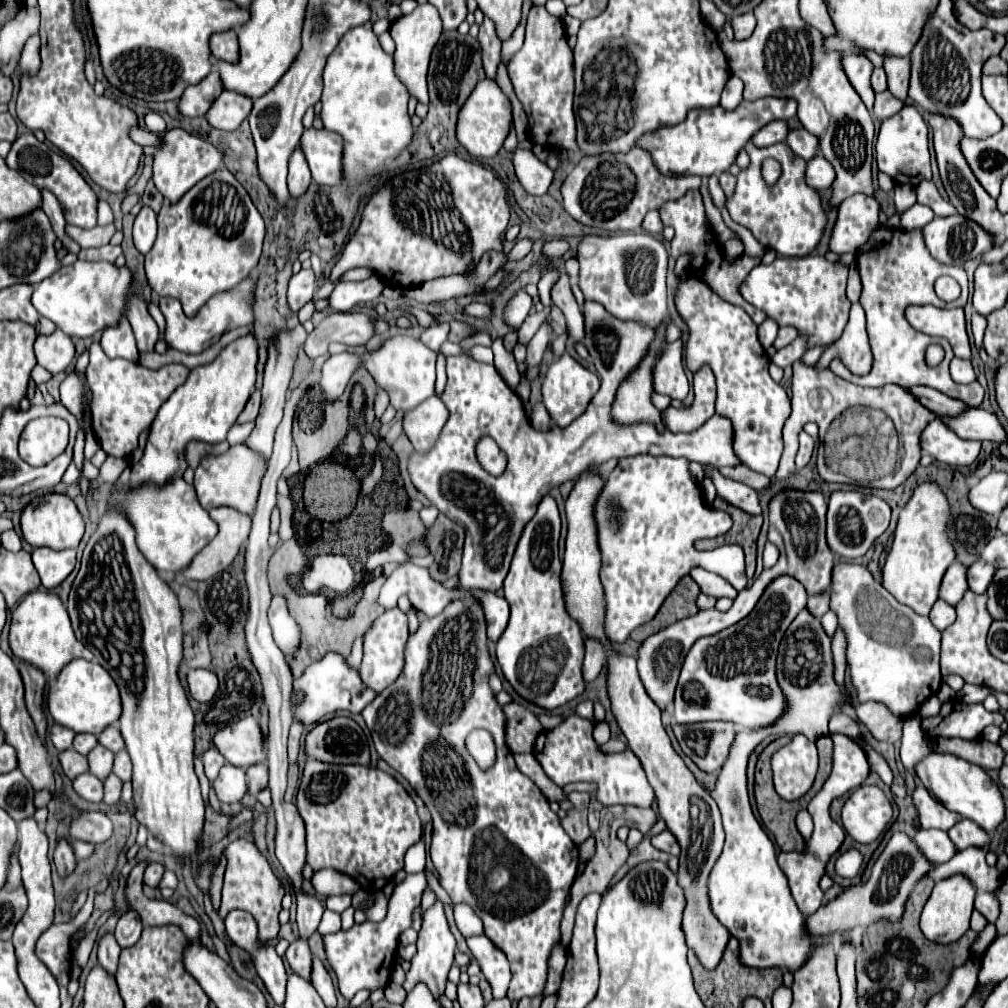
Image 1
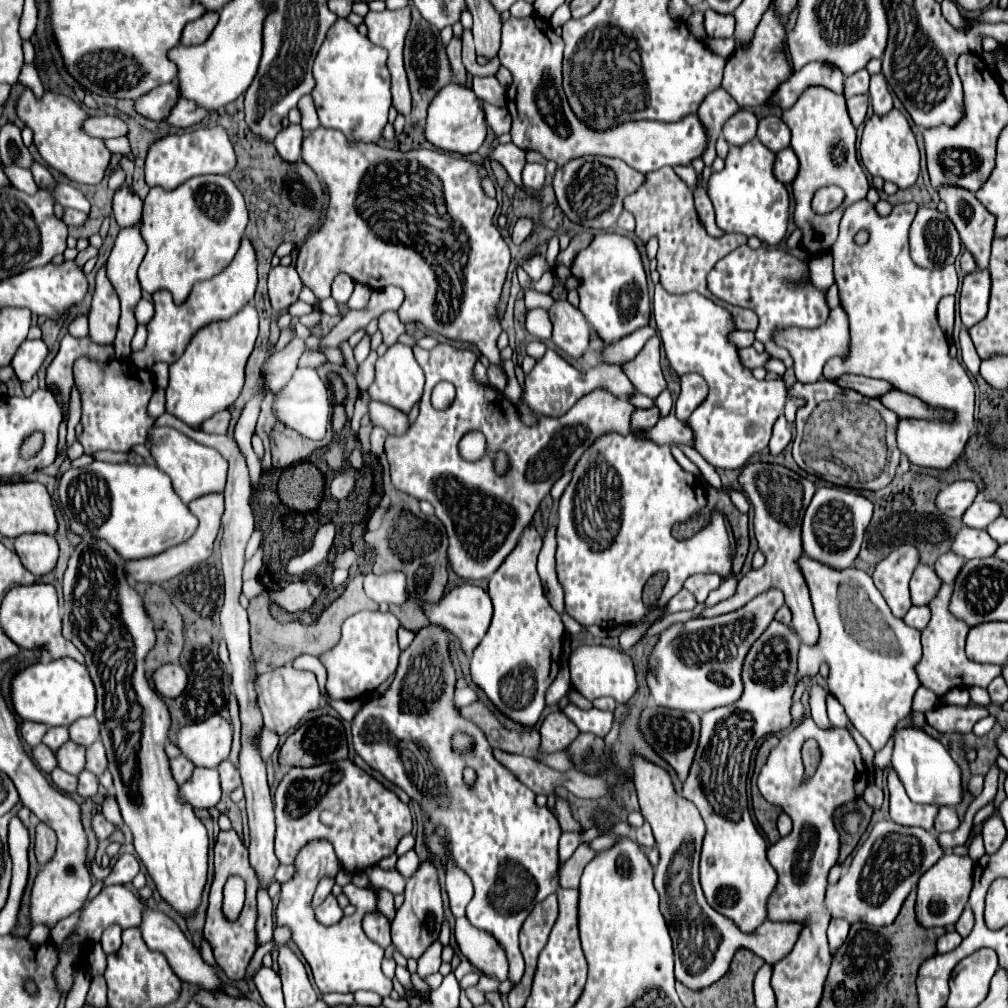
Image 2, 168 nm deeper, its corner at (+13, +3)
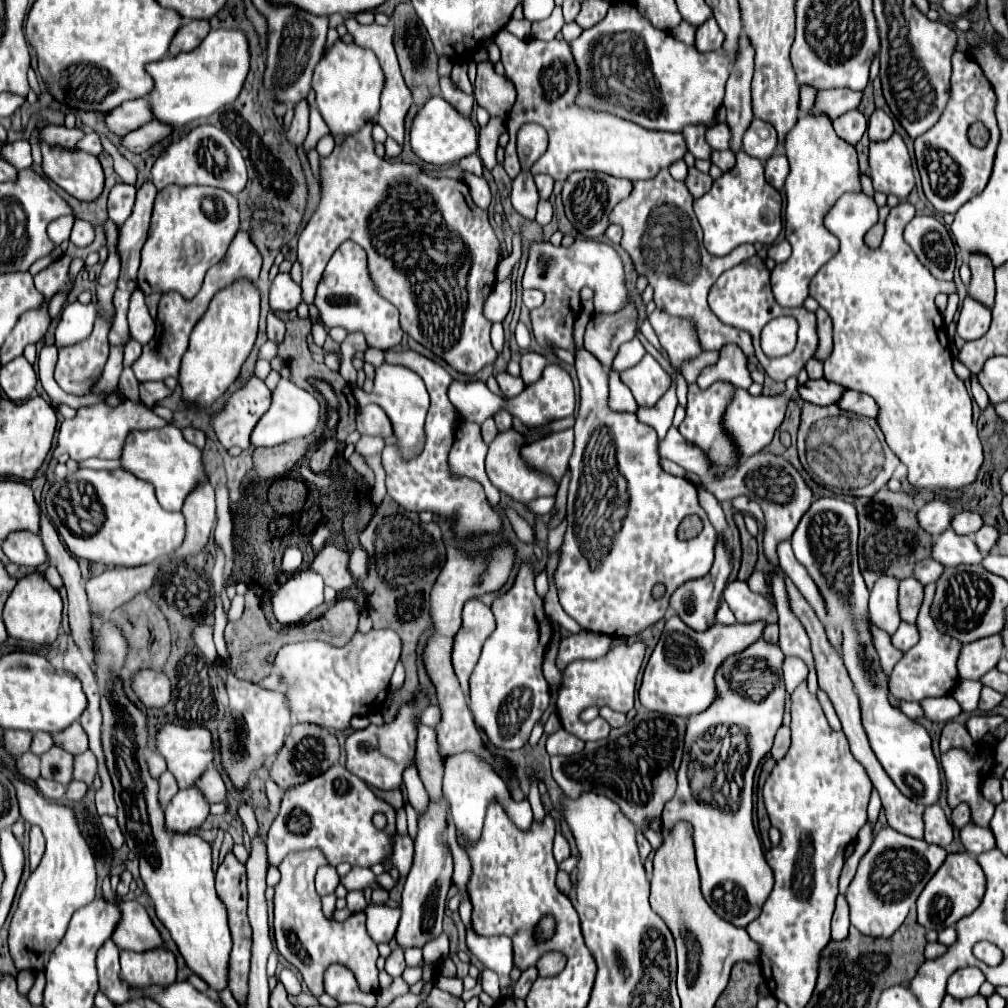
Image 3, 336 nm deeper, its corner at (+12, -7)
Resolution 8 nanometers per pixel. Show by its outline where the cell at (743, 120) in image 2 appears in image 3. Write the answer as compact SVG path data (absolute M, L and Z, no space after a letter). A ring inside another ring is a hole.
M727 124L709 126L705 132L705 140L713 150L729 150L729 128L727 128Z

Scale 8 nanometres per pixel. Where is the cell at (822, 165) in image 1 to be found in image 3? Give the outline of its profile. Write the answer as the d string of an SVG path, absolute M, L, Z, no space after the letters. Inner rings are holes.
M773 154L767 160L767 164L765 164L765 178L767 178L767 182L773 188L781 190L783 184L785 184L787 174L789 174L789 162L787 162L787 158L783 154Z

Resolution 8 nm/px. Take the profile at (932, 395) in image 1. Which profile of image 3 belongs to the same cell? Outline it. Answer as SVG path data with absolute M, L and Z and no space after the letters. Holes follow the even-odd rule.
M825 378L821 380L807 380L805 384L801 384L797 388L799 398L803 402L811 402L817 406L827 406L831 402L837 402L843 394L843 388L833 384L833 382L825 382Z

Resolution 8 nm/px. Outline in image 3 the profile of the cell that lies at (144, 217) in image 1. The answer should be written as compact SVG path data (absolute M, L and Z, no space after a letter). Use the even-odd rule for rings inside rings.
M123 182L113 186L113 190L109 194L109 218L117 226L121 226L129 218L133 204L135 204L135 190L137 190L135 186L123 184Z

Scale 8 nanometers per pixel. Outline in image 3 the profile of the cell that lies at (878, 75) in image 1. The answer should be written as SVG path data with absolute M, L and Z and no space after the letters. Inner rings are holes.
M833 88L833 90L817 90L815 104L811 108L811 114L825 114L827 118L835 120L837 116L855 110L861 102L861 92L849 90L849 88Z

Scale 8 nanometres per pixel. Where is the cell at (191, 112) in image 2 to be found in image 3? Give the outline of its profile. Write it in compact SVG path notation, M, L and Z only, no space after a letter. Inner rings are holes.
M151 120L151 122L147 122L145 126L141 126L139 130L133 130L133 132L129 132L129 134L125 134L125 136L121 138L121 146L127 148L127 150L133 152L133 154L141 154L141 152L145 152L147 148L151 148L153 144L157 144L159 140L163 140L165 136L169 136L171 130L173 130L171 126L165 126L165 124L161 124L161 122Z

